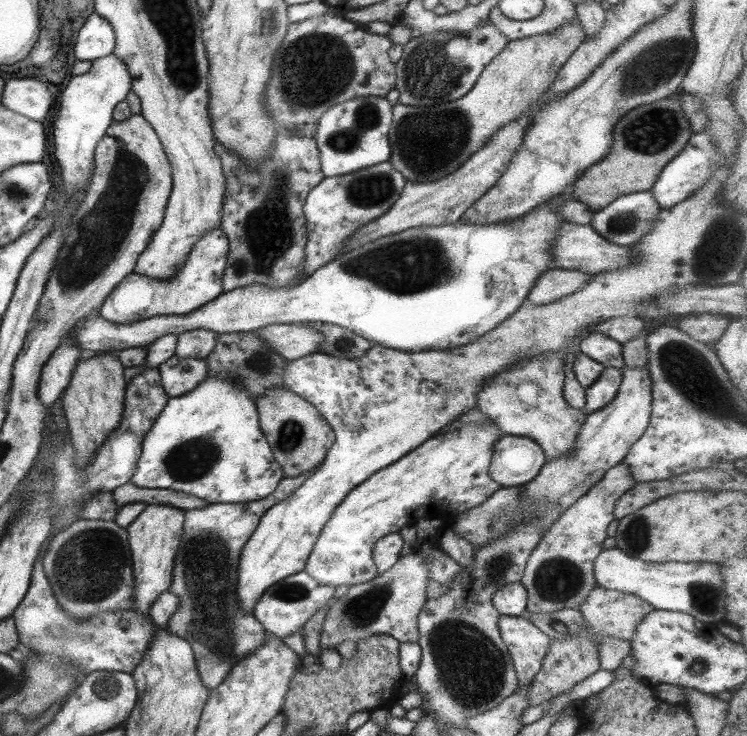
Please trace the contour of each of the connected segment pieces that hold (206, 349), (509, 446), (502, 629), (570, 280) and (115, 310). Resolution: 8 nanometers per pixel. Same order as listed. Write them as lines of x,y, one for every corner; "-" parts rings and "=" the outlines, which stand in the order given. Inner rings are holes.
203,328
177,335
174,354
179,358
205,359
217,344
219,335
=
501,435
493,443
489,476
501,487
528,483
546,461
542,448
524,436
=
499,615
496,625
500,639
510,654
509,658
518,680
516,688
526,685
541,670
541,662
551,639
523,615
=
551,268
534,281
526,298
533,304
549,304
551,300
561,300
562,296
575,292
589,279
590,275
581,271
=
218,226
206,232
193,246
180,269
167,280
131,273
105,297
94,315
114,324
131,324
155,315
183,316
222,293
222,276
226,267
228,240

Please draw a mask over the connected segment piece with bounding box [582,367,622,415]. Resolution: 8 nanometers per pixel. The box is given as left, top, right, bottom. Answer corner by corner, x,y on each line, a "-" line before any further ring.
605,367
599,373
597,380
585,389
585,406
582,412
589,415
590,412
595,412
609,404
618,391
621,379
622,367

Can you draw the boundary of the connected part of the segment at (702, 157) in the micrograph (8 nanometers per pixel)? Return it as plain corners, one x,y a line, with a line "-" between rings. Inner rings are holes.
707,131
692,133
681,152
678,152
677,156
674,156
661,169
655,185
650,189
660,208
671,208
674,204
679,204
682,200
689,198
699,187
703,187
712,177
718,158
720,156
714,144
711,143
710,134

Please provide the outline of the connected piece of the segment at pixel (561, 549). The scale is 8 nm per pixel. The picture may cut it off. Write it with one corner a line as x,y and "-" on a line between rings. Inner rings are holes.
617,463
552,522
551,528
542,534
537,547
529,555
520,580
526,591
524,615
527,612
577,609
589,592
596,588
593,562
602,552
607,524
613,522
613,509
617,500
635,483
626,464

